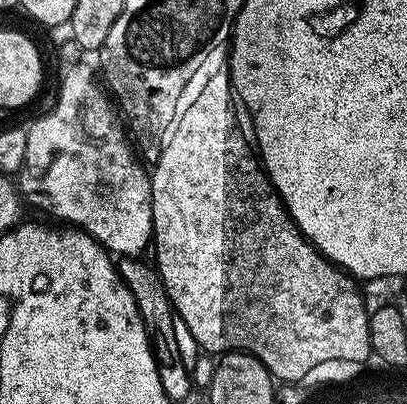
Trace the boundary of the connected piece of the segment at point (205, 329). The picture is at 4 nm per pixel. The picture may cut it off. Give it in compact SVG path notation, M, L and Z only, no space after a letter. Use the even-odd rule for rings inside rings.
M220 48L209 52L205 60L201 60L197 72L185 84L181 92L181 100L177 100L176 119L166 135L159 152L159 159L153 164L151 175L151 232L153 235L153 251L155 250L154 265L159 272L159 279L163 282L165 292L171 301L171 308L175 311L178 321L191 333L191 338L200 346L200 351L211 356L226 355L237 352L242 346L254 350L263 358L267 366L275 374L283 378L298 378L308 367L327 358L368 358L372 357L371 336L369 334L369 306L363 303L363 294L359 291L360 283L352 278L346 270L335 265L314 244L299 231L291 213L279 199L275 185L267 177L266 169L261 165L256 151L247 147L247 138L239 131L239 122L235 119L235 110L231 107L233 90L229 73L229 54Z

